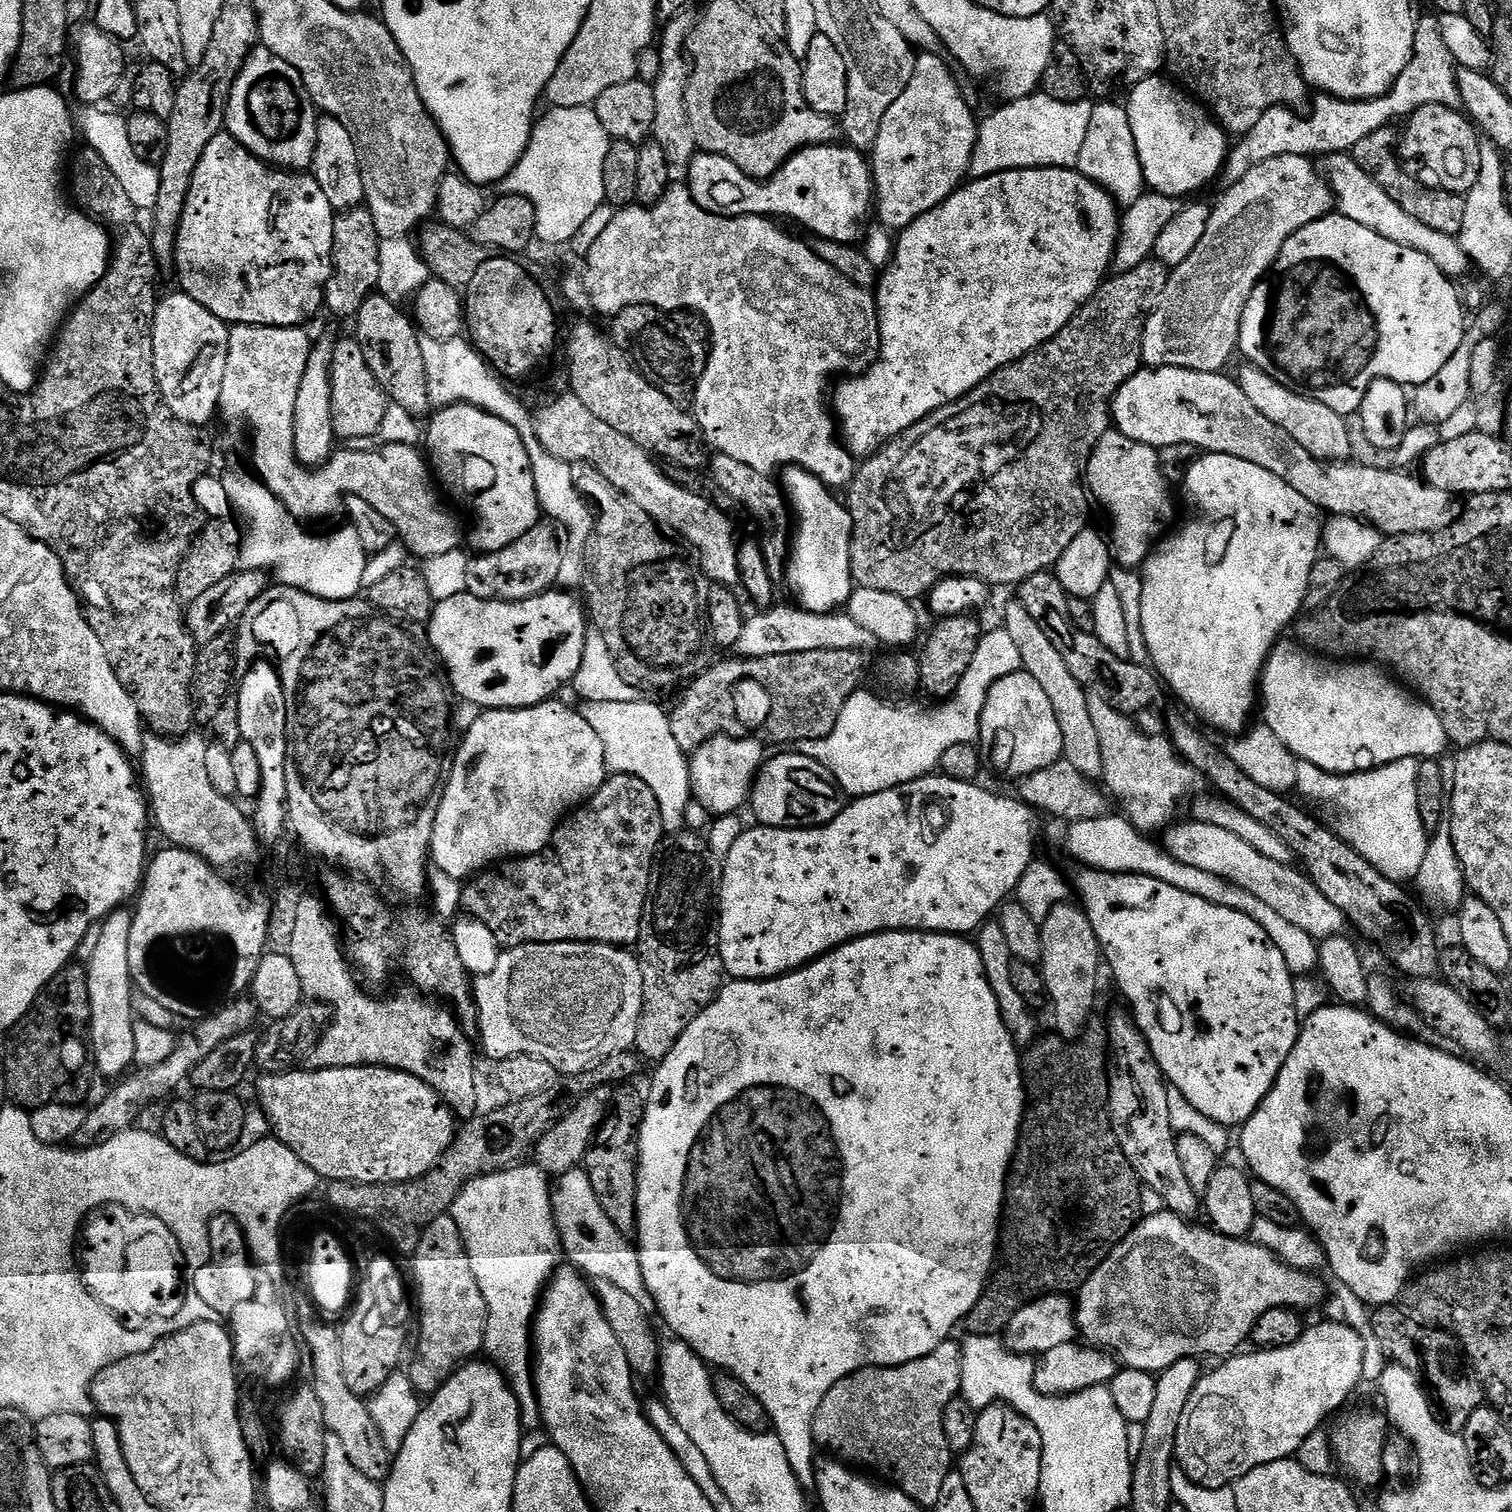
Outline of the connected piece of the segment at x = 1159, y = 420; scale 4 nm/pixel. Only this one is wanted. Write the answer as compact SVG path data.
M1141 367L1112 397L1112 423L1115 431L1157 450L1166 446L1189 444L1205 453L1230 454L1234 458L1242 458L1242 462L1254 462L1254 466L1262 466L1262 470L1278 474L1286 486L1294 486L1294 490L1298 490L1298 494L1302 494L1302 498L1309 500L1321 513L1351 516L1354 520L1365 521L1388 538L1439 532L1441 528L1447 528L1453 523L1453 497L1449 493L1425 484L1423 479L1416 477L1415 480L1404 472L1391 472L1388 468L1367 468L1364 464L1352 464L1353 462L1325 462L1314 458L1299 442L1294 442L1294 438L1290 438L1282 426L1274 426L1266 414L1260 413L1250 403L1250 398L1242 394L1239 383L1233 377L1231 380L1224 375L1228 374L1223 371Z

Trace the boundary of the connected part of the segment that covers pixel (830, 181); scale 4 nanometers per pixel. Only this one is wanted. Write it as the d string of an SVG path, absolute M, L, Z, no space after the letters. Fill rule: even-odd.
M840 142L814 144L810 148L801 148L766 181L747 176L742 170L738 170L734 162L730 162L730 158L700 152L690 164L686 187L690 190L694 202L710 214L769 218L789 216L790 219L797 220L802 227L814 232L815 237L853 246L863 241L870 224L868 215L871 217L874 212L874 185L869 157L861 149L845 146Z

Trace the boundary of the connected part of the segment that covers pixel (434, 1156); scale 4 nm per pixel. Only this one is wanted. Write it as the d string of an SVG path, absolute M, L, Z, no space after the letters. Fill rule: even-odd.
M374 1066L317 1068L300 1071L261 1075L259 1077L261 1080L256 1084L256 1096L260 1099L258 1108L264 1112L271 1125L271 1135L284 1143L290 1150L294 1150L294 1154L298 1154L298 1158L302 1158L302 1162L306 1162L306 1166L310 1166L310 1170L314 1170L317 1177L324 1179L325 1176L325 1181L341 1180L355 1184L401 1184L407 1180L416 1180L419 1176L425 1176L439 1162L445 1150L452 1144L453 1138L456 1137L458 1121L452 1115L452 1110L440 1102L438 1094L434 1094L434 1090L430 1090L430 1086L426 1086L426 1082L422 1082L422 1078L414 1078L414 1074L406 1074L393 1068L375 1068Z

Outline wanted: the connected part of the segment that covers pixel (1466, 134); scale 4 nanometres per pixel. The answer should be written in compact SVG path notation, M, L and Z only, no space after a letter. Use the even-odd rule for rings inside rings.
M1422 106L1407 117L1398 140L1398 155L1408 173L1428 188L1467 194L1478 182L1482 166L1481 137L1463 111L1446 106Z

